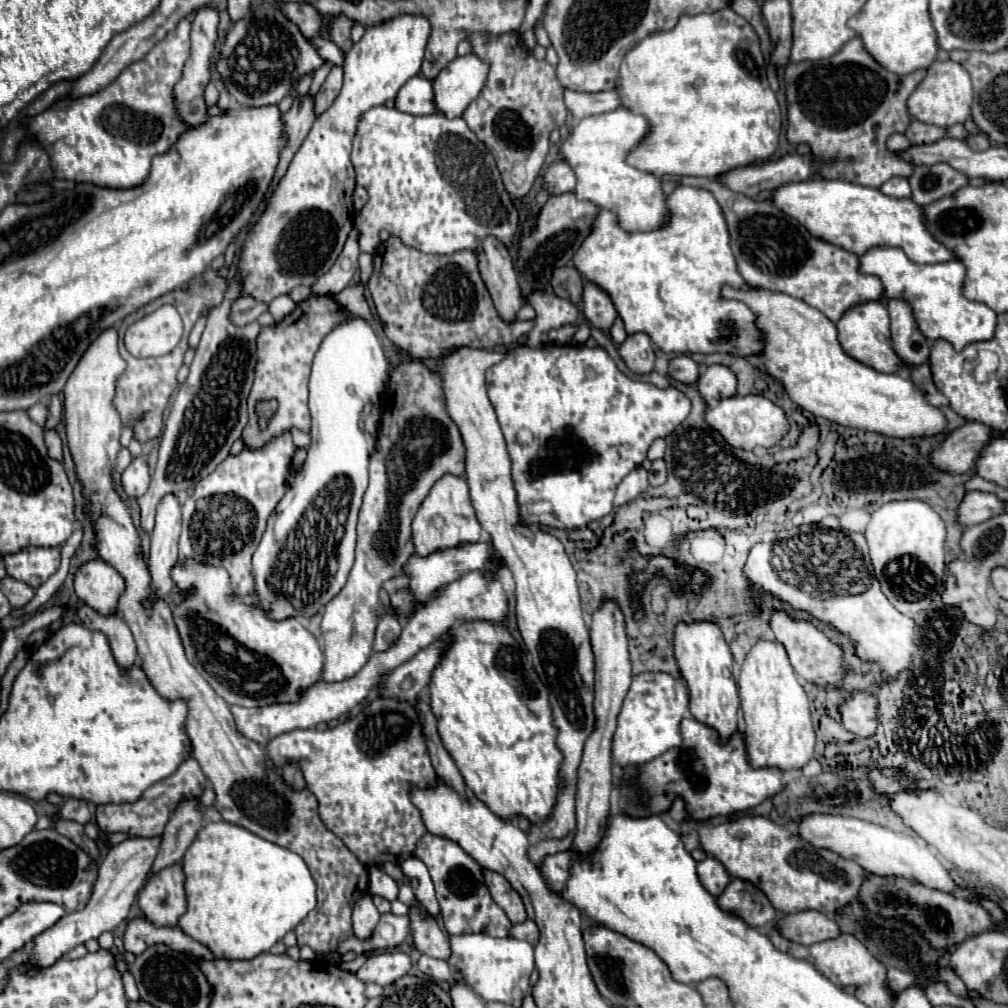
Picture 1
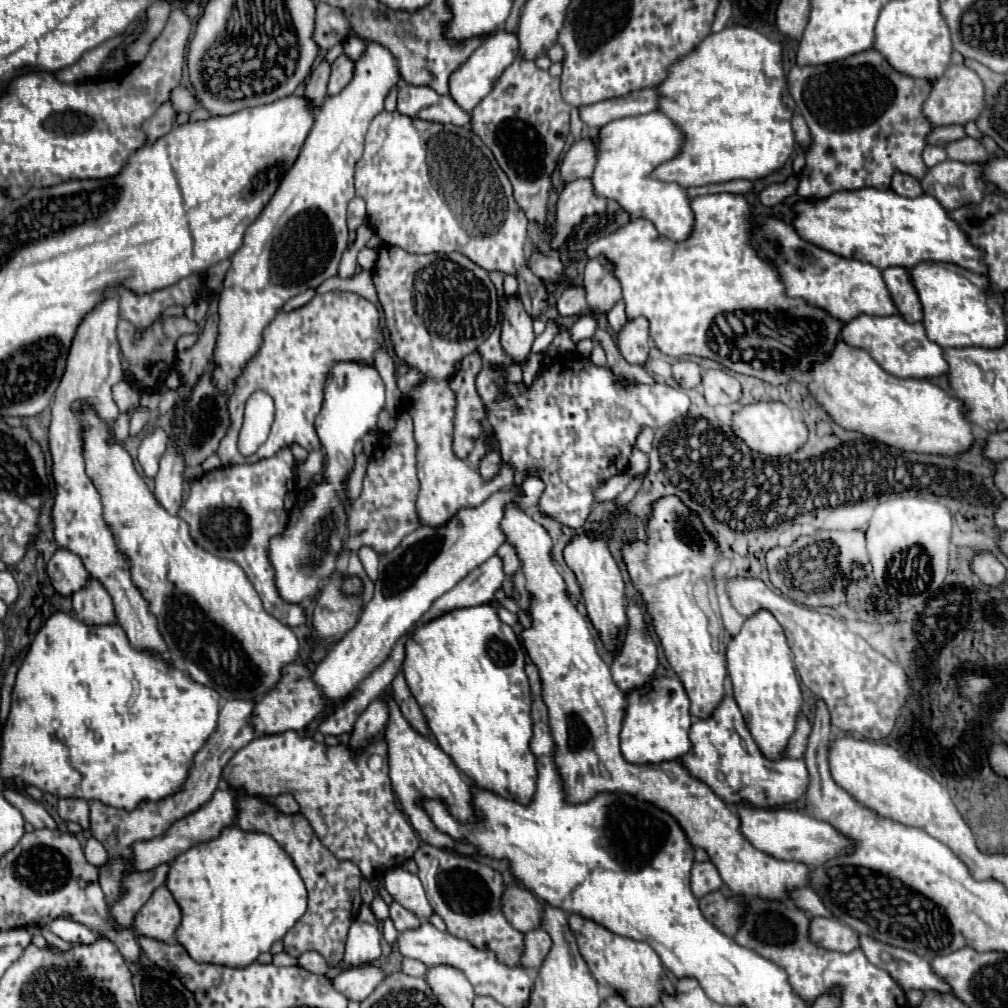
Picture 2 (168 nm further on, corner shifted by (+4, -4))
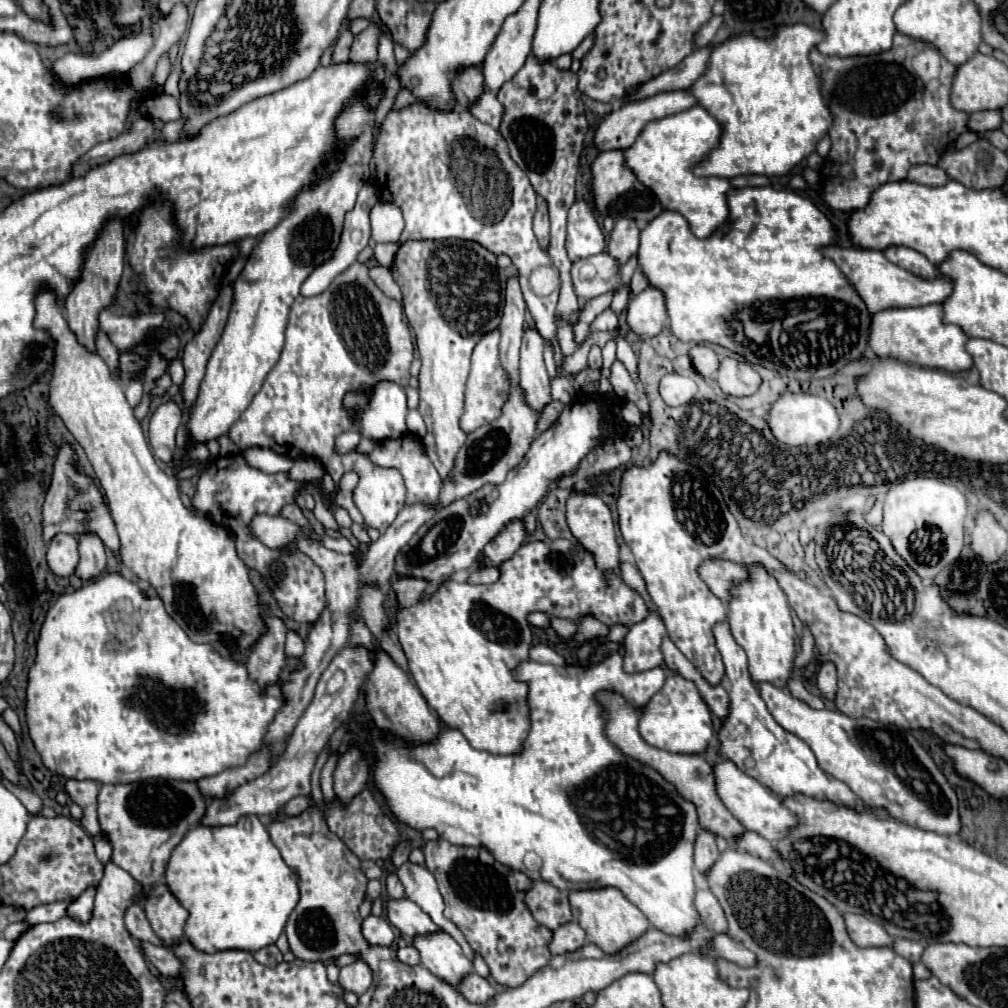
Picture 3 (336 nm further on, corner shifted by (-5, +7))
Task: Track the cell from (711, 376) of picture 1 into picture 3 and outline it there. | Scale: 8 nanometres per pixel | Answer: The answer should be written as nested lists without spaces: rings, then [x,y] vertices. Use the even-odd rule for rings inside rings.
[[[726,357],[726,359],[720,361],[718,383],[720,383],[720,387],[726,395],[744,397],[744,395],[752,395],[760,387],[762,379],[752,369],[750,363]]]

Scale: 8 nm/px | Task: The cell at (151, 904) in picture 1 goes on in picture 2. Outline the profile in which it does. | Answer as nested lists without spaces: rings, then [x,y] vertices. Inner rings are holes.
[[[159,886],[135,916],[135,930],[141,936],[167,944],[175,942],[175,930],[181,922],[181,908],[167,886]]]

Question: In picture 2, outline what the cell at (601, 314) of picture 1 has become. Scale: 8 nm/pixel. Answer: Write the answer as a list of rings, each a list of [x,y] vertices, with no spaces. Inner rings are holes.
[[[603,256],[587,262],[585,274],[583,274],[583,288],[587,294],[589,310],[597,316],[607,314],[621,300],[619,282],[613,276],[611,264],[607,264]]]

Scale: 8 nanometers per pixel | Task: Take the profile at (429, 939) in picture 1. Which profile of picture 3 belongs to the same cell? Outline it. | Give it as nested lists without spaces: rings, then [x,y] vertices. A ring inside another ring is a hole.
[[[388,873],[386,875],[386,891],[388,891],[390,897],[404,897],[404,887],[398,881],[396,873]]]

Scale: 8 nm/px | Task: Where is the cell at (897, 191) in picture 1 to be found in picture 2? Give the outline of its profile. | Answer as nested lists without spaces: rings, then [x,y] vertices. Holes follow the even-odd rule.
[[[899,172],[893,176],[891,190],[897,192],[899,196],[905,196],[905,198],[915,198],[915,196],[923,194],[919,180],[915,180],[915,178],[907,176],[907,174],[899,174]]]

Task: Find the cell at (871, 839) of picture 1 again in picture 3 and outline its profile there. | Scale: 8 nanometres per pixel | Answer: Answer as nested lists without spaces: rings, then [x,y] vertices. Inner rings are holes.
[[[730,759],[716,761],[712,769],[714,769],[714,781],[716,781],[718,797],[722,799],[722,803],[726,805],[726,809],[744,825],[744,829],[756,831],[758,835],[762,835],[768,841],[778,841],[780,837],[784,837],[784,833],[792,825],[796,825],[796,815],[792,815],[782,805],[780,797],[776,797],[774,793],[770,793],[754,777],[750,777],[748,773],[744,773],[742,769],[738,769]]]

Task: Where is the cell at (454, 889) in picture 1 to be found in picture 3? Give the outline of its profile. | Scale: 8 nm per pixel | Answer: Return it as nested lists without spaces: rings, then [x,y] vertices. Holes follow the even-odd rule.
[[[446,839],[428,841],[424,855],[426,869],[436,877],[446,903],[444,915],[464,933],[474,953],[486,961],[500,985],[518,987],[548,965],[552,931],[536,923],[524,903],[524,895],[532,887],[524,873],[498,863],[484,847],[460,847]]]

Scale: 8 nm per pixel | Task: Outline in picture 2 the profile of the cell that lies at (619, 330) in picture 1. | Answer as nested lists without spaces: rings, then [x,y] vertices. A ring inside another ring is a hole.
[[[623,302],[615,304],[615,308],[607,314],[607,322],[609,322],[609,328],[613,334],[619,334],[619,330],[623,328],[623,324],[627,322],[625,318],[625,308],[623,308]]]

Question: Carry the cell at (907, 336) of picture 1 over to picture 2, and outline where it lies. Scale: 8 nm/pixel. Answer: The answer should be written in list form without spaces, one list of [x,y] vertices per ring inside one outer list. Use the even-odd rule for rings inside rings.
[[[887,268],[883,270],[883,280],[891,292],[891,300],[895,308],[899,310],[899,316],[905,322],[921,322],[923,312],[921,312],[921,302],[917,298],[915,288],[909,282],[907,270],[905,268]]]

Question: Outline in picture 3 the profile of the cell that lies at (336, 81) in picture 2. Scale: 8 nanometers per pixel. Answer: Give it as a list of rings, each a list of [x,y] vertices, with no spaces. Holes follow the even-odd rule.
[[[370,23],[362,33],[354,37],[352,49],[350,49],[350,61],[360,63],[374,63],[376,61],[376,45],[382,35],[380,23]]]

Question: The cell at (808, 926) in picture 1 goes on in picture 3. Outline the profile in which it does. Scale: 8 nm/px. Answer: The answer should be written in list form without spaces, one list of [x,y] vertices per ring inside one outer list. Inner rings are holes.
[[[846,913],[844,919],[852,941],[860,947],[892,947],[896,941],[882,925],[876,925],[866,917],[860,917],[856,913]]]

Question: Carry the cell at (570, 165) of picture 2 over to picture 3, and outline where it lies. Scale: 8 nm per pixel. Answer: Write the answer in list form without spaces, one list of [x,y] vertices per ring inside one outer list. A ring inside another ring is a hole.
[[[678,89],[678,91],[664,91],[664,93],[656,93],[652,97],[644,97],[644,99],[638,99],[638,101],[630,101],[626,103],[622,109],[618,111],[612,111],[602,123],[600,127],[596,129],[596,137],[594,137],[594,143],[600,151],[608,151],[608,149],[628,149],[636,137],[640,135],[640,131],[644,129],[644,125],[648,125],[650,121],[658,121],[658,119],[664,119],[668,115],[676,115],[676,113],[682,113],[690,107],[694,107],[698,101],[696,97],[686,91],[686,89]]]

